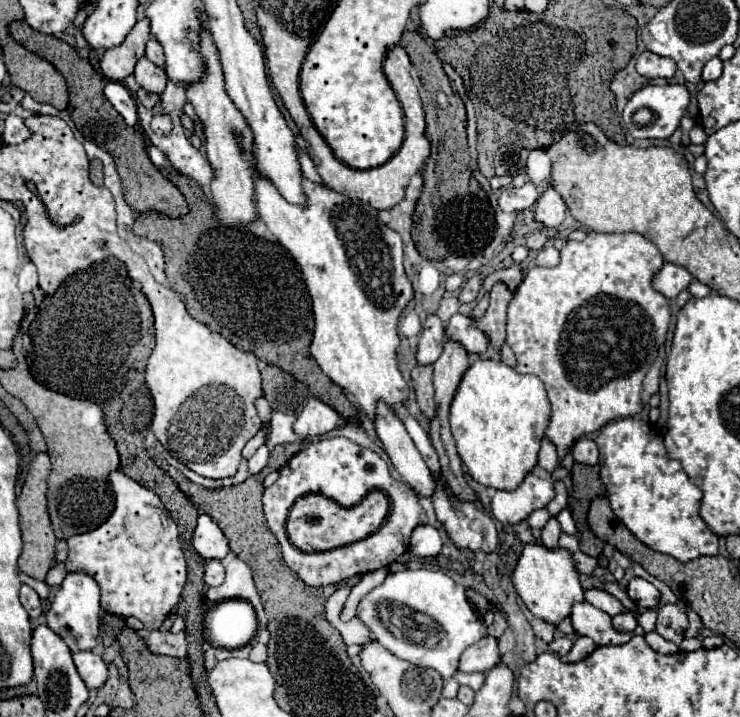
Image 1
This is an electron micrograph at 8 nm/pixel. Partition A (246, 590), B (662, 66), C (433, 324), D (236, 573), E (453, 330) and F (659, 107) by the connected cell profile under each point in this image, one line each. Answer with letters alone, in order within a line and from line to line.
A D
B
C
E
F

